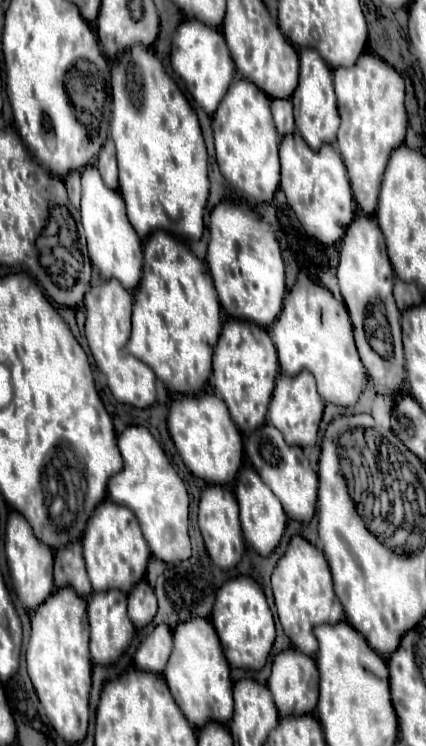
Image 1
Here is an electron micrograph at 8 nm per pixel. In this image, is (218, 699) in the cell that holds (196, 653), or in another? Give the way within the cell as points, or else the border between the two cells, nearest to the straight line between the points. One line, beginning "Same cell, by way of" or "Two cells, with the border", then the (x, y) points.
Same cell, by way of (212, 679)

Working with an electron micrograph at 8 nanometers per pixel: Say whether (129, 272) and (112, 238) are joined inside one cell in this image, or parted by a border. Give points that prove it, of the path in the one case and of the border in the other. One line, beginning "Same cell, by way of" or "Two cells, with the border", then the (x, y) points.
Same cell, by way of (125, 263)

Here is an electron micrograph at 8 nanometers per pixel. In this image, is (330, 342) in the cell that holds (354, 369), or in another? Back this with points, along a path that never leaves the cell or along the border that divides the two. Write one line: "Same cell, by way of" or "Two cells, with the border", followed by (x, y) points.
Same cell, by way of (340, 356)

